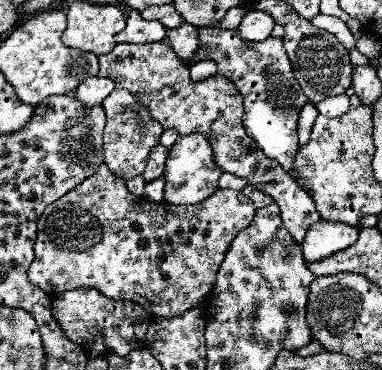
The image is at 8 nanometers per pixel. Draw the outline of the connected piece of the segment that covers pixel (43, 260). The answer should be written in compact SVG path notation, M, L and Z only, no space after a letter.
M102 164L94 176L86 178L78 188L74 188L72 192L68 192L66 196L62 196L54 204L50 204L44 210L44 214L40 216L40 220L38 220L38 238L36 238L36 246L34 246L36 258L34 258L34 262L28 270L28 278L34 286L38 286L40 290L44 290L50 296L86 286L86 288L94 288L94 290L102 292L106 298L112 298L112 300L132 300L132 302L140 304L144 310L148 310L154 316L162 316L162 318L182 316L190 308L196 308L196 306L204 304L210 298L212 288L216 284L216 272L220 268L220 262L224 260L224 254L228 252L228 246L232 244L232 238L236 238L236 234L252 222L254 212L256 212L256 206L252 206L252 202L248 202L248 198L244 196L242 190L218 190L210 198L206 198L204 202L200 202L196 206L172 206L168 202L150 202L142 196L130 194L124 180L114 178L114 174Z

